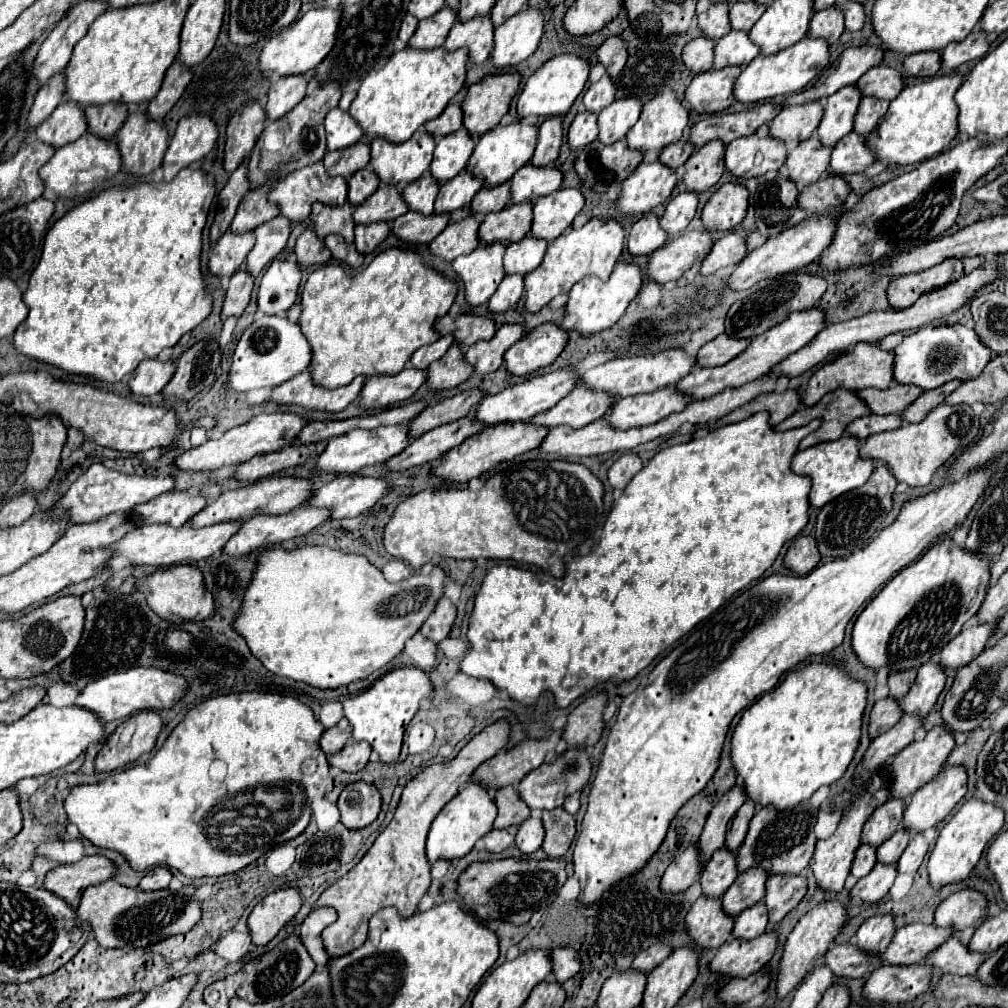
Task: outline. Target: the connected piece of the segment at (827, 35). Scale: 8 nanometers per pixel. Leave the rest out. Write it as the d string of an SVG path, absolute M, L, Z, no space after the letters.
M833 5L833 7L817 11L813 15L811 27L809 27L809 37L821 37L829 45L833 45L835 41L839 41L843 29L845 29L843 11L837 5Z

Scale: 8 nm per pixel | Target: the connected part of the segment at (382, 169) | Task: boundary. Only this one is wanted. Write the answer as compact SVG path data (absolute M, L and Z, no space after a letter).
M419 129L419 133L415 133L411 141L403 141L403 145L387 145L387 141L379 137L379 141L371 141L371 167L383 183L411 183L429 169L433 149L435 139L427 135L425 129Z

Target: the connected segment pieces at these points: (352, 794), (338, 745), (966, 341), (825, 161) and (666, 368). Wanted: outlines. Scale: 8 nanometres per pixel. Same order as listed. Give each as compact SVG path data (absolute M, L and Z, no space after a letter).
M365 781L347 785L339 795L341 823L347 829L359 829L371 825L381 811L379 789Z
M343 717L337 725L333 725L331 729L325 729L325 733L321 735L321 749L325 753L337 753L345 747L345 743L351 739L351 725L349 721Z
M939 325L921 327L919 331L905 335L903 341L893 349L895 367L893 379L901 385L917 385L921 389L937 389L953 379L975 379L981 375L985 365L991 361L991 349L985 347L973 329L965 325Z
M813 135L807 141L801 141L793 151L789 151L785 167L789 171L789 177L801 187L817 181L829 167L831 161L831 149L819 145L819 139Z
M665 349L659 353L617 357L605 365L589 369L581 377L581 383L589 385L593 389L613 393L615 397L629 397L629 395L637 395L637 393L651 393L665 385L675 385L675 381L681 381L695 365L697 365L695 355L689 355L685 349Z

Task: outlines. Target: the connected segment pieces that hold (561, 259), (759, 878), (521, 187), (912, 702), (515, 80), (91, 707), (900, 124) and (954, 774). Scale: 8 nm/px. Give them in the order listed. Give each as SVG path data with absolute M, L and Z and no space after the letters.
M593 217L581 229L569 229L567 233L551 241L543 263L525 275L525 295L527 295L525 309L529 313L541 311L555 295L567 293L571 285L575 285L587 275L597 275L599 279L607 281L607 277L611 275L615 263L623 253L625 247L623 241L625 241L625 231L611 217Z
M747 869L743 871L735 883L723 895L723 909L727 915L737 917L741 911L753 907L757 901L763 899L767 873L763 869Z
M529 163L523 165L523 169L519 169L519 173L515 173L515 177L511 179L513 203L521 203L525 199L535 201L543 195L549 195L561 187L561 179L563 173L553 165L549 167L535 167Z
M929 659L919 667L917 679L911 685L911 691L901 699L901 707L905 713L919 713L927 717L931 707L935 705L939 693L943 691L947 675L937 659Z
M497 73L485 75L479 83L471 85L463 101L465 129L473 137L479 137L499 125L501 117L509 111L511 99L517 93L519 83L519 73Z
M133 667L85 685L79 697L75 699L75 705L95 713L99 721L109 723L109 721L125 719L135 711L143 711L143 709L159 711L163 707L171 707L175 701L179 701L185 695L185 687L187 683L179 675L173 675L155 667Z
M939 75L911 87L891 101L887 115L869 135L867 145L885 165L913 165L943 153L957 135L957 103L953 95L963 83L963 75Z
M963 765L943 769L935 779L915 791L913 801L907 805L903 825L911 833L921 833L941 823L951 809L967 793L967 771Z

